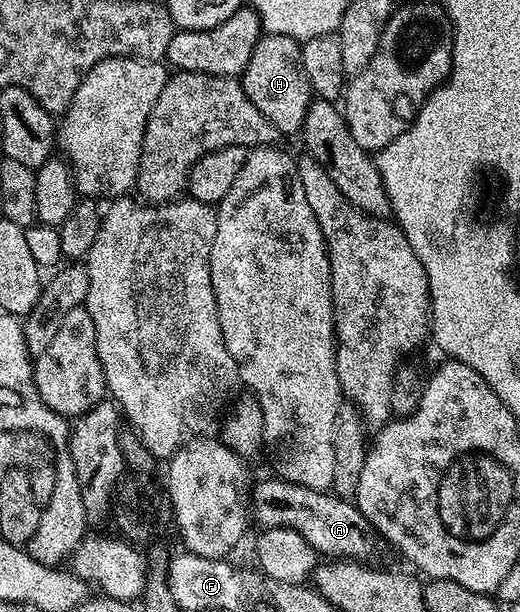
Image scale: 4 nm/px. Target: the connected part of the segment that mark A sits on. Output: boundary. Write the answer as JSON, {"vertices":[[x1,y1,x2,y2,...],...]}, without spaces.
{"vertices":[[275,477,264,479,255,487,256,484,250,491,250,499,252,495,252,511,250,507,250,515,251,518,253,515,260,522,259,526,261,528,289,527,294,529,294,533,302,533,302,537,306,537,306,541,310,541,310,545,314,545,317,556,327,557,332,561,371,560,368,558,376,551,378,536,376,529,368,524,366,517,356,508,355,502,342,499,335,493,306,489,302,485,294,485,293,483,288,483,285,479,277,479]]}

